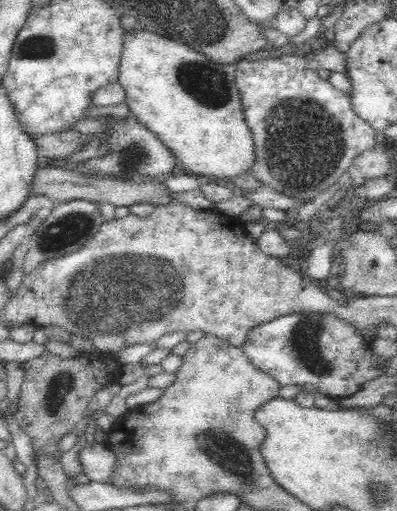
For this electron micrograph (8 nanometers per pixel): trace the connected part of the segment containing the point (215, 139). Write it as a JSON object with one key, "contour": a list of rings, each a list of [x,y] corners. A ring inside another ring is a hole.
{"contour":[[[136,30],[124,34],[116,81],[125,90],[123,102],[129,106],[132,116],[172,151],[181,171],[229,184],[236,176],[250,173],[255,159],[254,141],[235,85],[236,67],[235,63],[214,62],[205,54],[173,39],[162,38],[148,30]]]}

